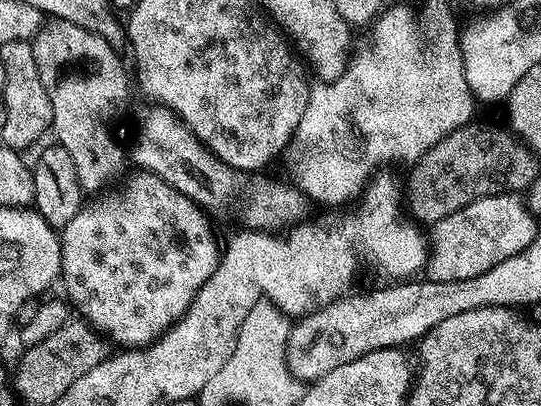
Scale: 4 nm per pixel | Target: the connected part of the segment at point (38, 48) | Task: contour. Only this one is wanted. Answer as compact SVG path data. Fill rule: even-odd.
M61 19L45 22L31 44L42 89L50 97L52 122L60 132L59 146L70 153L81 188L94 191L123 165L124 159L126 163L125 148L123 151L116 144L108 128L128 95L128 75L120 60L121 52L102 37L82 29L82 25Z

